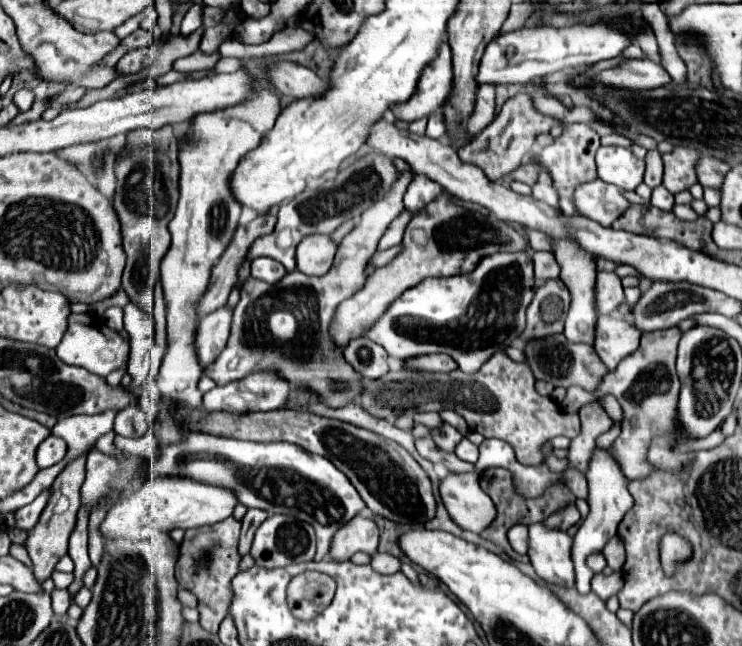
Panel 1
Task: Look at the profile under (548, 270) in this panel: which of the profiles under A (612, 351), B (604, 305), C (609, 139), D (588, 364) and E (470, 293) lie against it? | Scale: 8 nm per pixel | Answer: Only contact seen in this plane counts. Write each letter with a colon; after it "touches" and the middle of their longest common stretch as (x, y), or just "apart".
A: apart
B: apart
C: apart
D: apart
E: touches (533, 267)

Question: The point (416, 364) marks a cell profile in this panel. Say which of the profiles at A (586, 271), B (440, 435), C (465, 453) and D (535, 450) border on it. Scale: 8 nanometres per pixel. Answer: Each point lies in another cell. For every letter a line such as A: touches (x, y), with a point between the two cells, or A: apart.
A: apart
B: apart
C: apart
D: touches (427, 372)

